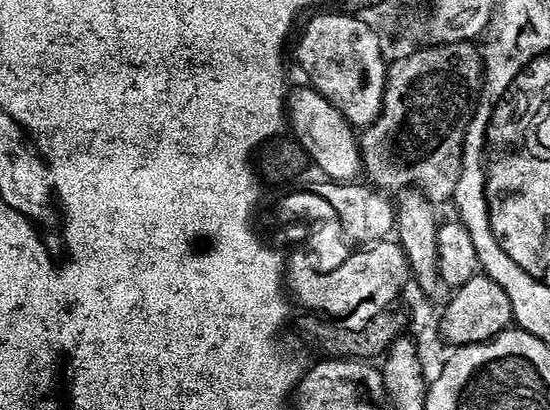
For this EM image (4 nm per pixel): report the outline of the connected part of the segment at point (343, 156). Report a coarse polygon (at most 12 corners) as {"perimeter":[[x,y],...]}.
{"perimeter":[[310,84],[287,95],[294,141],[324,179],[363,174],[359,134]]}

